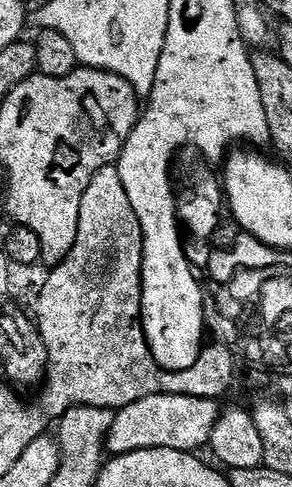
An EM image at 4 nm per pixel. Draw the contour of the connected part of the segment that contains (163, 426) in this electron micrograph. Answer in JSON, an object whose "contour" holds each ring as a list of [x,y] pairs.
{"contour":[[[159,393],[138,403],[130,403],[125,409],[115,410],[114,427],[110,427],[106,449],[109,454],[119,455],[130,451],[169,449],[183,453],[196,453],[207,446],[222,412],[219,400],[210,397],[191,397]]]}

